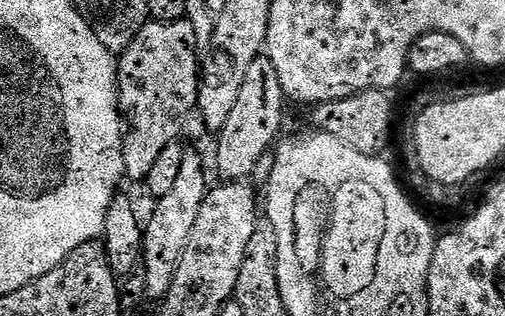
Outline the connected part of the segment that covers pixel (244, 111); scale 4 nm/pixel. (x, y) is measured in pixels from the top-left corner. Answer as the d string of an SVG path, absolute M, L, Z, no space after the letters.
M265 54L260 55L256 62L252 62L248 75L244 77L244 86L240 89L240 98L232 110L232 118L228 118L228 126L224 126L217 137L218 172L223 181L245 181L252 177L250 175L257 170L266 151L268 156L275 147L279 139L278 131L282 128L282 104L284 105L284 97L276 66L272 66Z

